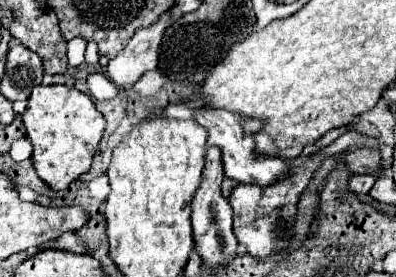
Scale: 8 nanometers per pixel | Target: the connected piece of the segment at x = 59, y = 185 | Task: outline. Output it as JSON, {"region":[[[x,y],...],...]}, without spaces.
{"region":[[[37,85],[23,113],[27,137],[33,145],[33,167],[37,175],[55,191],[67,189],[71,181],[87,173],[105,131],[105,117],[97,111],[93,99],[67,85]]]}

